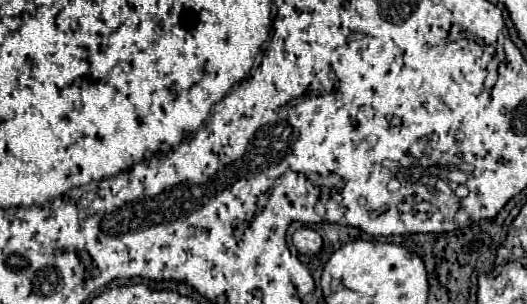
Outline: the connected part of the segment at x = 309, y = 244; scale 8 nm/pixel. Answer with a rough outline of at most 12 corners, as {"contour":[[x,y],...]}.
{"contour":[[308,227],[296,229],[292,243],[304,255],[322,249],[322,237]]}

